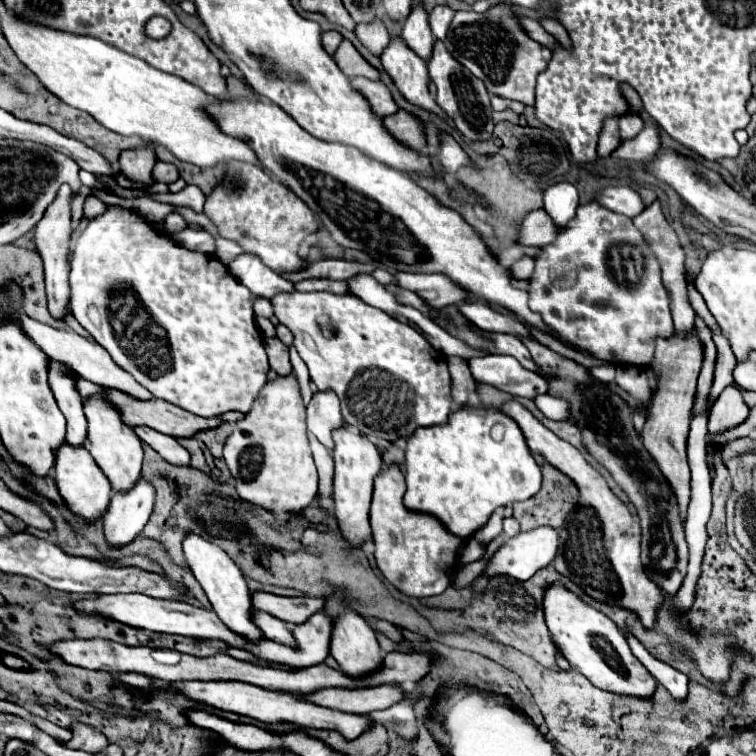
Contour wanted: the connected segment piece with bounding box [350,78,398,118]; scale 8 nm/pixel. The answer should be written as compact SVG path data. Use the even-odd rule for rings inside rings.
M352 78L350 86L352 86L352 90L360 92L368 100L372 114L376 114L378 118L384 118L384 116L390 116L390 114L398 112L396 104L390 96L390 90L380 80L370 82L366 78Z

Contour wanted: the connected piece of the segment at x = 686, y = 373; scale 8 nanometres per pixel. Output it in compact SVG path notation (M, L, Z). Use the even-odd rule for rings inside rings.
M694 332L694 338L670 338L670 342L666 340L658 340L658 346L656 346L656 358L654 358L654 366L650 366L652 370L658 370L658 374L662 374L662 386L658 386L658 394L652 396L652 406L650 406L650 418L646 420L644 424L644 430L642 430L642 442L644 442L644 448L648 450L648 454L652 456L652 460L656 462L658 470L662 472L662 476L666 478L666 482L670 484L670 488L674 490L676 494L676 500L678 500L678 508L680 508L680 520L684 522L686 520L686 508L688 508L688 502L690 502L690 470L688 470L688 462L686 462L686 440L688 440L688 430L690 430L690 420L692 420L692 406L694 406L694 394L696 394L696 380L698 380L698 374L700 374L700 366L702 366L702 344L700 340L696 338L696 332Z

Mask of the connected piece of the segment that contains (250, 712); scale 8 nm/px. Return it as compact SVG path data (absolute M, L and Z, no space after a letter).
M180 682L180 684L170 684L172 688L176 688L180 694L184 694L186 698L190 698L192 702L198 704L206 704L224 712L236 712L242 716L250 716L258 722L264 724L276 724L276 722L288 722L288 724L296 724L300 728L316 728L316 730L334 730L340 732L346 740L354 740L360 734L364 734L366 730L370 730L374 726L374 720L370 716L358 716L358 714L346 714L346 712L338 712L338 710L330 710L330 708L320 708L314 706L312 702L306 702L290 692L272 692L260 686L252 686L246 682Z

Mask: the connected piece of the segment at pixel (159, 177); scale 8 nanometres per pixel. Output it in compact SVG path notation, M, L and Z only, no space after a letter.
M156 162L154 170L152 170L152 178L154 178L154 182L172 184L172 182L176 182L180 176L178 176L178 170L176 170L174 164L168 164L168 162Z

